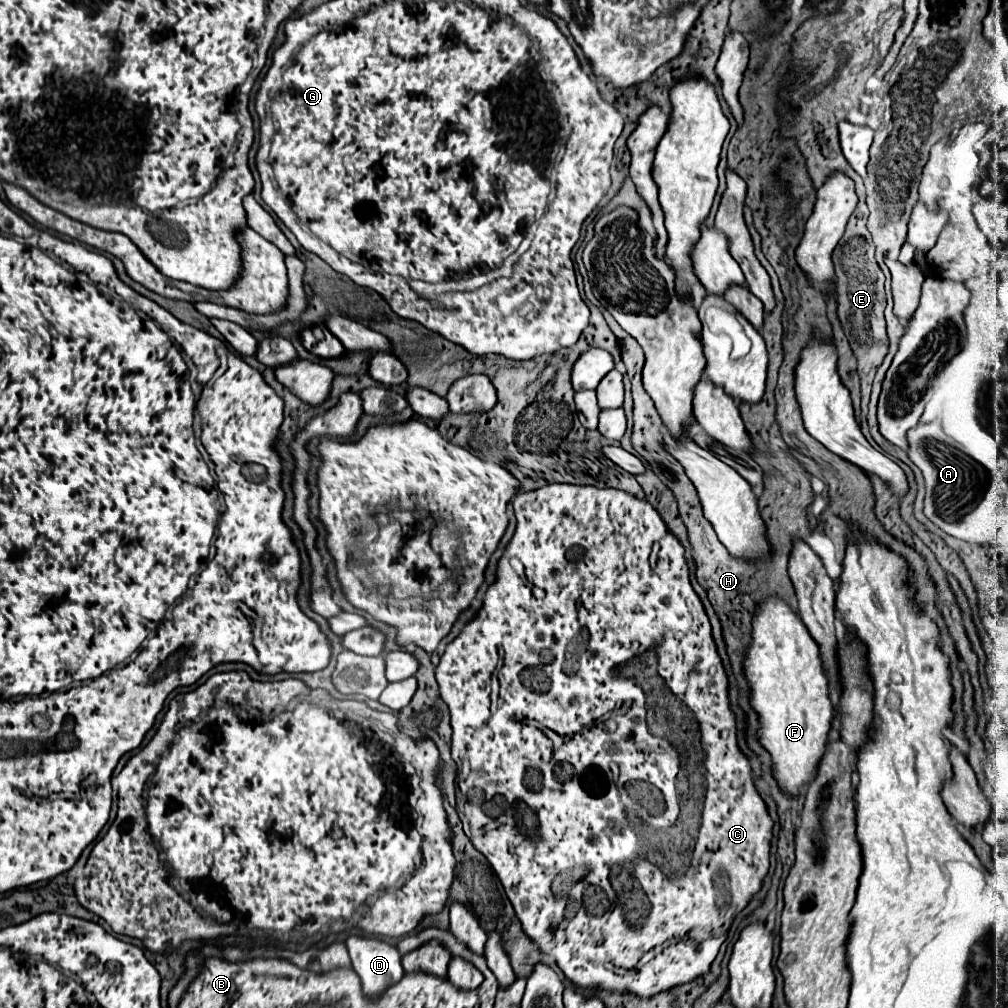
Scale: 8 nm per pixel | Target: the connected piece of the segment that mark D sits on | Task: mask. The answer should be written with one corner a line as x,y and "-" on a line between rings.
348,936
346,946
366,996
382,994
404,976
402,956
396,946
366,936

